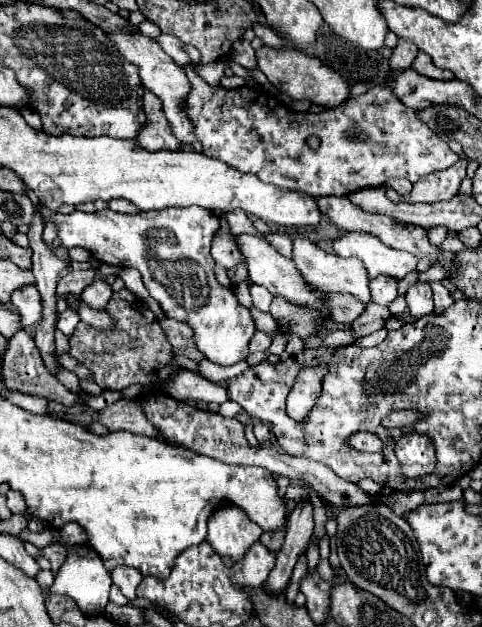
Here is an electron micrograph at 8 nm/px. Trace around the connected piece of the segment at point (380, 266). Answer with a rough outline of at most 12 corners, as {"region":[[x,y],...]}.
{"region":[[348,232],[334,240],[342,258],[362,260],[370,280],[402,280],[418,258],[376,236]]}

